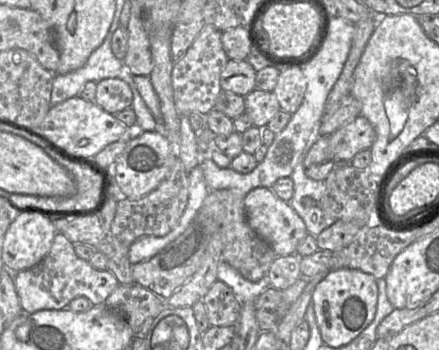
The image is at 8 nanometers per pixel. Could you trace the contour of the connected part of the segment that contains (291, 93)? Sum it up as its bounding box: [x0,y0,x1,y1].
[273,67,307,115]

